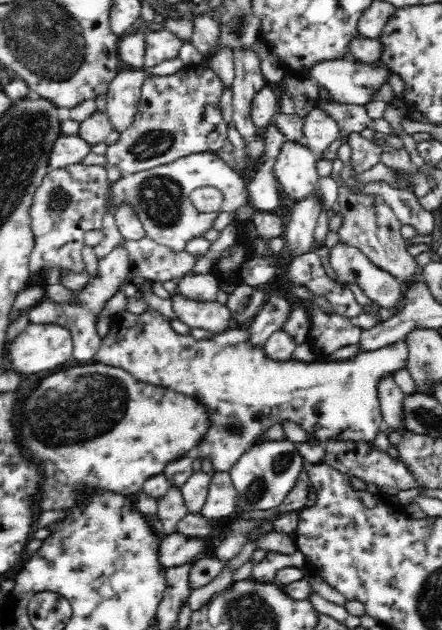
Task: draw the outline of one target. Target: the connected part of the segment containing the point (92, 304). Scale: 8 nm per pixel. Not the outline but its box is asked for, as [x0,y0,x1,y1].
[28,240,130,364]

